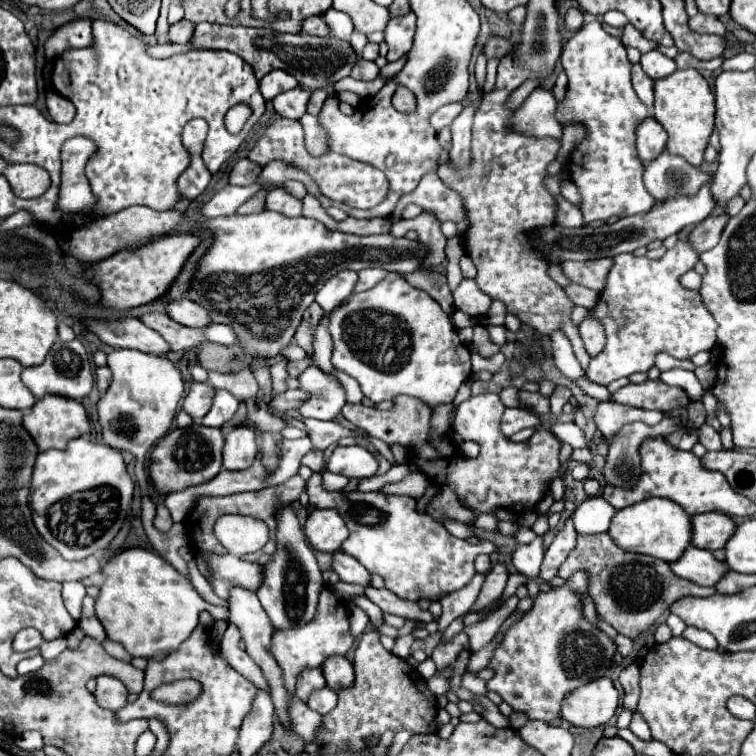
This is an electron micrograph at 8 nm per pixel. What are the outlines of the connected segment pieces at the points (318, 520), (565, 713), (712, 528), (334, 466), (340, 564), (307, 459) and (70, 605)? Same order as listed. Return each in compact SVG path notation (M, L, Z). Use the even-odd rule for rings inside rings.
M316 508L306 520L304 532L308 542L320 552L336 552L342 542L348 538L348 528L340 518L338 510L332 508Z
M598 678L576 688L562 702L562 718L578 728L604 726L618 708L618 692L610 678Z
M722 512L696 514L692 516L692 526L694 526L692 544L698 548L706 548L706 550L724 548L728 538L736 530L736 522Z
M336 446L326 462L326 470L346 478L370 478L378 472L378 462L372 452L362 446Z
M342 550L332 554L332 570L344 582L358 582L362 586L368 586L368 582L370 582L370 572L356 558L352 558L350 554L346 554Z
M308 452L304 458L302 458L302 466L308 466L310 470L318 472L324 468L324 452Z
M64 582L64 588L62 588L64 606L74 620L80 618L80 604L84 596L86 596L86 588L82 582Z

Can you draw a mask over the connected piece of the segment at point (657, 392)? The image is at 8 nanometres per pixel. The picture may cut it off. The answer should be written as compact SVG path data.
M646 380L644 384L628 384L622 390L610 394L610 398L618 404L660 412L670 412L672 408L686 406L684 390L672 388L660 380Z

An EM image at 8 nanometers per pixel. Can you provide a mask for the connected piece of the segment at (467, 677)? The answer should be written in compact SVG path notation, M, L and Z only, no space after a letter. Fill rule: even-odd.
M464 672L464 676L462 676L462 686L464 688L468 688L468 690L472 690L474 694L486 694L486 686L482 684L482 678L478 678L476 676L476 672Z

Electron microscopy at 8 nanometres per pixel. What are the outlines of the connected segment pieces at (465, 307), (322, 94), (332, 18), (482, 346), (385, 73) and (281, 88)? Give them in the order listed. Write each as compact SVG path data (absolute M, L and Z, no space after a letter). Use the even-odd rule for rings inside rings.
M462 278L458 288L452 292L454 306L468 316L486 316L492 300L478 288L474 278Z
M314 90L312 96L310 96L310 100L308 100L308 108L306 108L306 110L308 110L310 114L318 114L318 112L322 110L322 104L324 104L326 96L328 96L326 90Z
M328 10L324 12L324 22L330 28L330 36L334 38L350 38L352 34L352 20L348 18L348 14L342 14L338 10Z
M476 324L476 326L474 326L472 348L476 348L477 352L485 358L491 357L500 350L500 347L493 344L492 340L490 340L488 330L486 330L484 326L480 326L480 324ZM492 348L494 348L494 350L492 350Z
M404 55L400 60L396 61L394 64L386 64L379 72L379 76L382 76L386 79L390 79L396 73L398 73L406 64L408 60L407 55Z
M272 70L270 74L266 74L260 80L260 92L266 100L272 100L276 94L292 90L294 86L298 86L296 78L292 78L292 74L288 74L286 70Z

